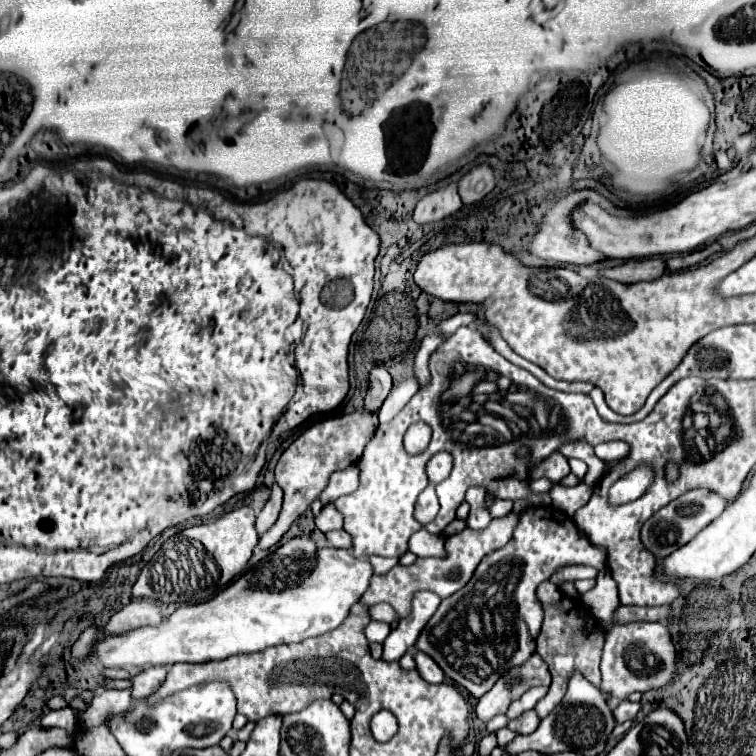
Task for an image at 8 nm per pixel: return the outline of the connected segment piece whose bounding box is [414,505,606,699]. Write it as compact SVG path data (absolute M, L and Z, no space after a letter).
M550 505L528 507L520 513L520 521L514 529L512 539L502 549L488 553L476 567L474 577L468 581L468 585L440 603L440 609L426 623L414 647L430 655L442 667L446 677L468 689L476 699L482 697L502 673L524 663L534 653L534 637L530 637L528 629L540 629L544 617L542 605L536 599L536 587L542 581L550 579L550 575L566 563L584 563L594 565L596 569L604 569L606 557L584 537L572 517L566 513L554 513Z

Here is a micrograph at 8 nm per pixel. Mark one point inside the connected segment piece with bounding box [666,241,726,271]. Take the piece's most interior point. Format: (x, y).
(690, 259)

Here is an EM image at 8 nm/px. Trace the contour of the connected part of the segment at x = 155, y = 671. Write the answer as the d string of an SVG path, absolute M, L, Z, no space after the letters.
M148 667L140 671L132 679L132 697L134 699L146 699L152 693L158 691L162 681L166 679L166 667Z

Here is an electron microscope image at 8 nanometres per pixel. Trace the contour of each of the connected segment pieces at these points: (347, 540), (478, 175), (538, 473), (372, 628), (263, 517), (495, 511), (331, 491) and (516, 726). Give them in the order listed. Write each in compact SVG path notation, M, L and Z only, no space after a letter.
M340 529L340 531L330 531L330 533L326 533L326 537L328 537L328 541L330 541L334 547L352 549L352 537L350 537L350 533L346 533L344 529Z
M488 163L472 167L460 181L458 191L464 203L476 203L494 189L494 173Z
M552 453L550 457L542 459L538 465L532 467L530 471L530 477L532 479L540 479L540 477L546 477L550 479L552 483L558 483L562 477L566 477L570 473L570 465L568 465L568 459L562 457L560 453Z
M370 621L370 623L366 625L364 633L366 633L366 639L368 639L370 643L384 643L384 639L386 639L388 633L390 633L390 625L380 623L380 621Z
M274 483L272 489L270 489L270 497L268 497L264 509L260 511L258 519L256 519L256 529L258 529L260 535L274 525L274 521L278 519L280 507L282 507L282 489L280 489L278 483Z
M494 501L494 505L490 507L490 517L496 519L496 517L504 517L508 515L512 509L512 501Z
M350 465L346 469L336 471L336 473L330 475L330 481L328 481L326 489L318 495L318 499L322 503L332 503L340 495L348 495L354 489L358 489L358 467Z
M526 711L518 719L512 719L508 723L508 729L514 731L514 733L520 733L520 735L528 735L528 733L532 733L538 727L538 723L540 723L538 715L534 711Z

